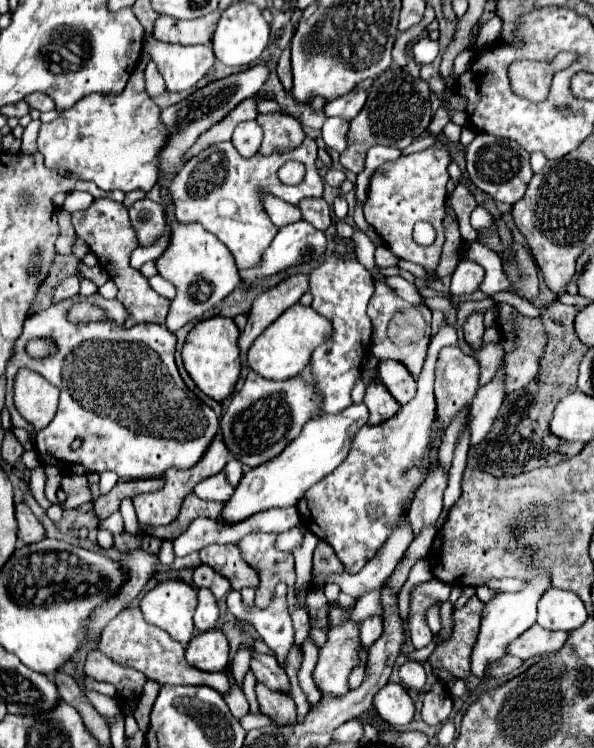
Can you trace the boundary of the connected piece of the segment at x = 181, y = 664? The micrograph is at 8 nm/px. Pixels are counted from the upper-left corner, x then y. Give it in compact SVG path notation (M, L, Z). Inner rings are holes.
M125 608L121 610L103 630L101 642L99 642L99 650L109 656L115 664L121 666L129 666L135 668L139 672L143 672L149 680L165 686L165 684L205 684L215 688L221 694L229 692L229 680L223 672L203 672L199 668L193 668L187 664L185 656L183 656L183 646L175 640L171 640L171 636L151 624L145 622L143 612L139 608Z

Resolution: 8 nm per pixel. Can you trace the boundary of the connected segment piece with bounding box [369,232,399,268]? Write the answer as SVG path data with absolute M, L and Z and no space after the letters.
M369 232L369 238L373 238L375 242L377 242L377 254L375 254L375 260L377 260L377 264L381 266L381 268L397 268L397 264L399 264L399 258L389 250L389 248L385 248L383 244L379 244L379 240L377 240L377 236L375 236L375 232Z

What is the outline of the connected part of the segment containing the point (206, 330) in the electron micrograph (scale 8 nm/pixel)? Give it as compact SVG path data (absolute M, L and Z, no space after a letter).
M213 316L197 322L183 344L183 364L197 388L209 398L223 402L233 394L233 388L241 374L241 350L239 350L239 330L231 318Z

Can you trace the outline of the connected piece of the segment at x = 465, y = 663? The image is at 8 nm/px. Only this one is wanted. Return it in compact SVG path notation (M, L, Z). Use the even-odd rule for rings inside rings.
M475 596L463 608L455 610L453 636L435 648L435 652L429 656L429 664L449 670L455 678L471 676L471 648L479 636L481 610L483 602L479 602Z

